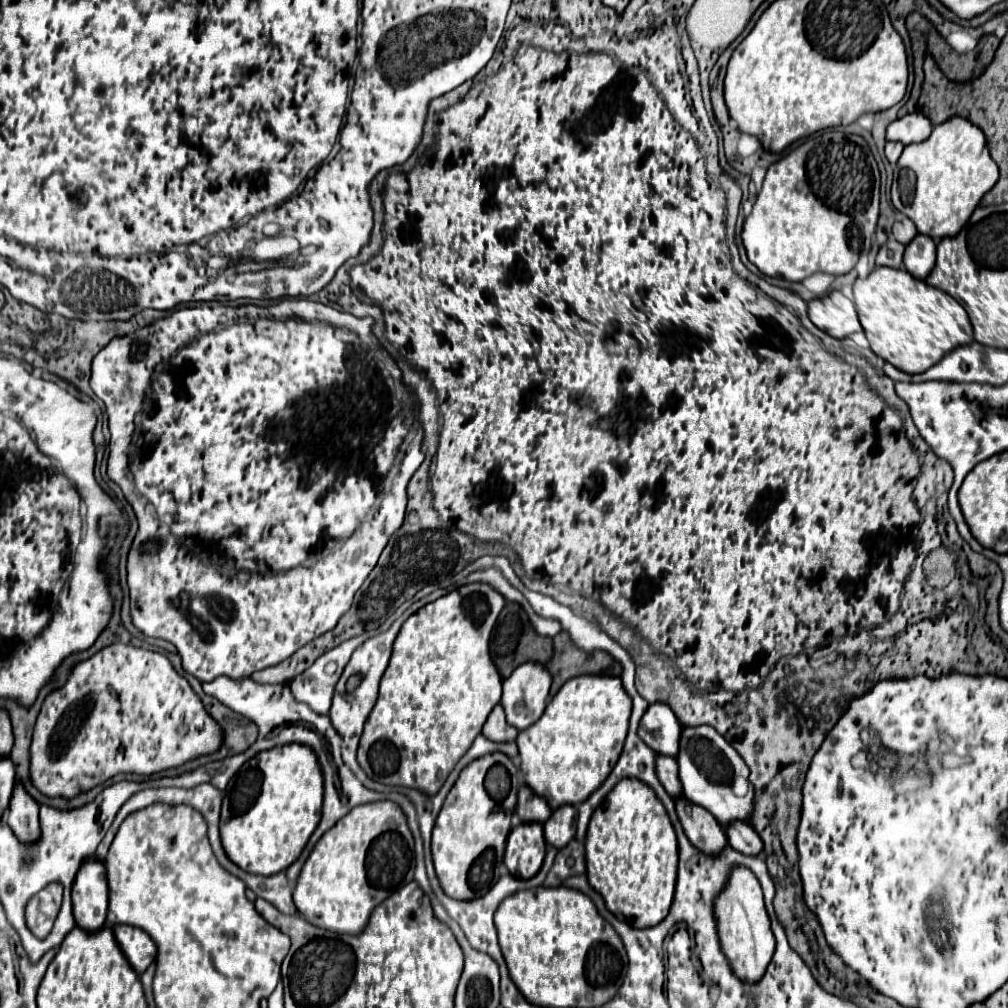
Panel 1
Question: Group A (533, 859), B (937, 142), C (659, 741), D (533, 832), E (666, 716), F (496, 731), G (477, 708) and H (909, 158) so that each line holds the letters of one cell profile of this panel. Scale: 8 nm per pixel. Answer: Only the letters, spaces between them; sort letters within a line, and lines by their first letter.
A D
B H
C E
F
G

